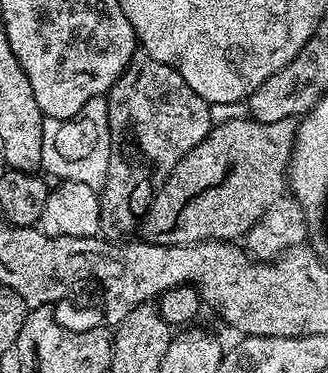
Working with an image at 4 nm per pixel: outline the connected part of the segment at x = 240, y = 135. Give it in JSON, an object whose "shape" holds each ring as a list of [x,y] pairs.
{"shape":[[[248,116],[218,121],[198,146],[156,187],[153,203],[139,223],[139,234],[146,242],[157,246],[190,246],[210,240],[241,240],[264,216],[275,200],[286,197],[289,161],[297,139],[296,118],[275,120],[275,124],[255,122]]]}

